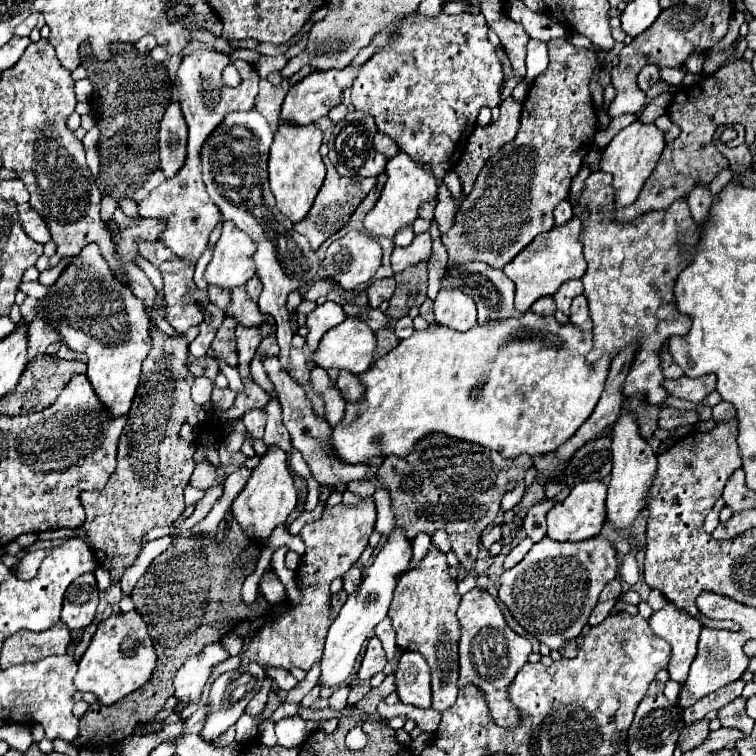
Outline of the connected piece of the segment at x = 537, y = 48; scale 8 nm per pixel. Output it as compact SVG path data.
M529 40L527 44L527 80L535 80L547 70L547 44Z

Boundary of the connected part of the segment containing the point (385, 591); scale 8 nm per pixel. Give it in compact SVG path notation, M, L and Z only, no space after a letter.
M395 526L393 532L389 534L387 542L379 550L379 554L375 556L375 562L371 564L371 568L365 568L365 576L363 576L359 588L353 594L349 594L349 598L343 604L339 616L329 626L327 640L325 640L325 650L323 650L323 658L321 658L319 684L339 686L349 678L349 674L353 672L355 658L357 658L363 642L367 640L371 630L387 616L395 586L399 584L399 578L411 568L411 558L413 558L411 540L407 536L403 536L401 526Z

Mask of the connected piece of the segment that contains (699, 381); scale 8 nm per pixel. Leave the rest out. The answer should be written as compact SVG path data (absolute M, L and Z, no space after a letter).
M705 374L701 378L689 378L681 376L679 380L663 380L663 388L677 398L689 400L689 402L701 402L715 390L715 374Z

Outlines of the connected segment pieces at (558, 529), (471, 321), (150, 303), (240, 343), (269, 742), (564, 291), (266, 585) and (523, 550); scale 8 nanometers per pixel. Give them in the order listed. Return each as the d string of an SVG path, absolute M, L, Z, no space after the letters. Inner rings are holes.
M601 480L577 484L563 502L557 502L547 512L547 526L549 526L547 536L555 542L579 542L595 538L605 524L605 496L607 496L607 486Z
M441 288L433 306L437 324L449 326L459 332L467 332L477 326L477 310L473 298L459 288Z
M135 264L125 266L125 272L127 272L127 276L129 276L129 282L131 282L133 294L135 294L137 298L141 298L143 304L145 304L147 318L149 318L149 322L151 322L151 328L157 328L155 322L153 322L153 316L151 316L151 310L153 310L153 306L155 306L155 298L157 298L157 292L155 292L153 284L151 284L149 278L145 276L145 272L143 272L139 266L135 266Z
M243 324L237 326L237 352L239 352L237 370L239 370L241 378L249 376L249 362L253 360L261 340L263 340L263 336L259 334L259 328L247 328Z
M270 718L264 720L259 726L258 726L258 740L261 742L261 744L271 747L274 746L277 743L277 738L275 734L275 723Z
M569 280L569 282L565 282L565 284L557 290L557 294L553 296L553 298L555 298L555 304L557 304L557 310L561 310L565 316L569 316L571 300L573 300L575 296L579 296L579 294L583 294L583 284L581 284L581 280Z
M269 568L263 574L263 578L259 582L259 588L261 588L261 592L263 592L263 596L265 596L265 600L269 604L279 604L279 602L287 600L287 590L285 590L283 582L277 578L277 574L275 574L273 568Z
M525 538L521 544L517 544L517 546L505 556L505 568L513 568L515 564L519 564L519 562L525 558L525 554L531 550L533 544L535 544L535 542L533 542L531 538Z

